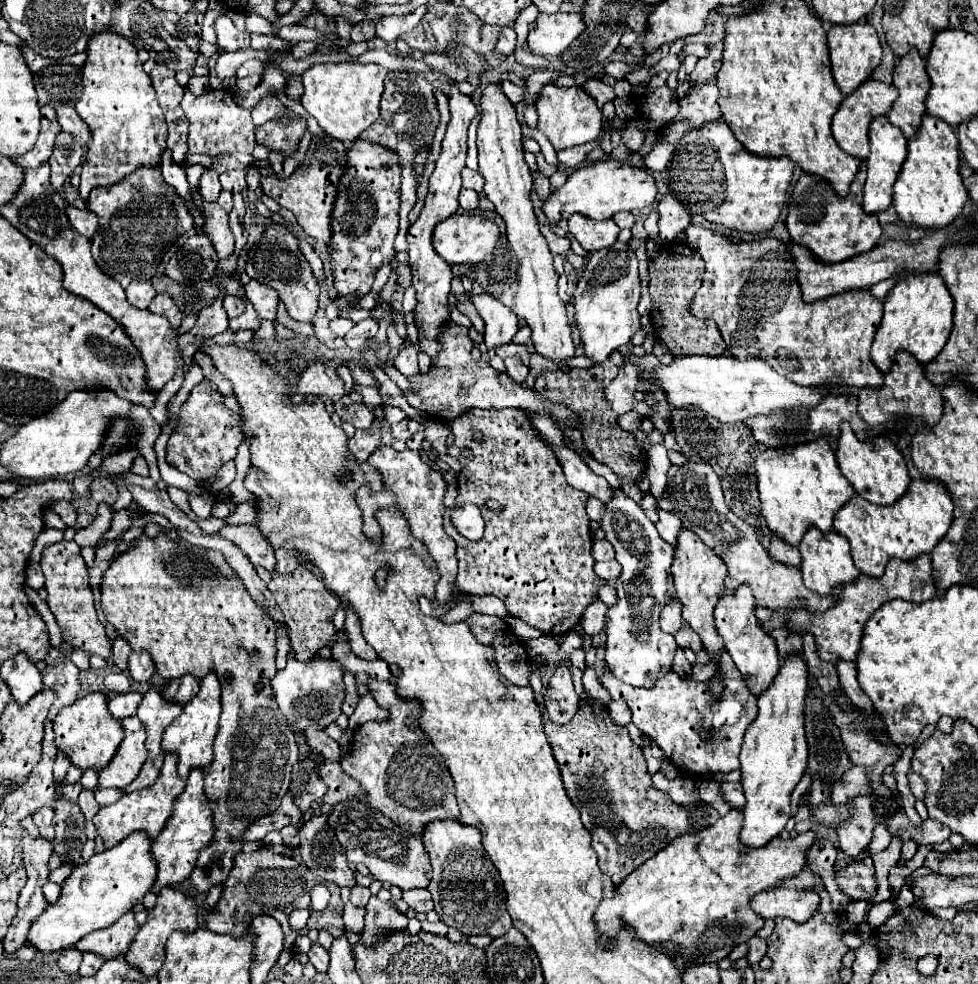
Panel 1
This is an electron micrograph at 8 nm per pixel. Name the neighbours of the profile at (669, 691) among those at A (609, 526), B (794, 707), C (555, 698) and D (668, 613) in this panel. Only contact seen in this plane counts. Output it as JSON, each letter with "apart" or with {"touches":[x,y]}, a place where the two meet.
{"A":{"touches":[634,685]},"B":{"touches":[745,731]},"C":"apart","D":"apart"}

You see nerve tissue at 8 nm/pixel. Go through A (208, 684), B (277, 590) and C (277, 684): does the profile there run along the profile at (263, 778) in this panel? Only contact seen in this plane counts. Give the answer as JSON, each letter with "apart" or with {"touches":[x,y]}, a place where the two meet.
{"A":{"touches":[220,712]},"B":{"touches":[288,635]},"C":{"touches":[275,701]}}

